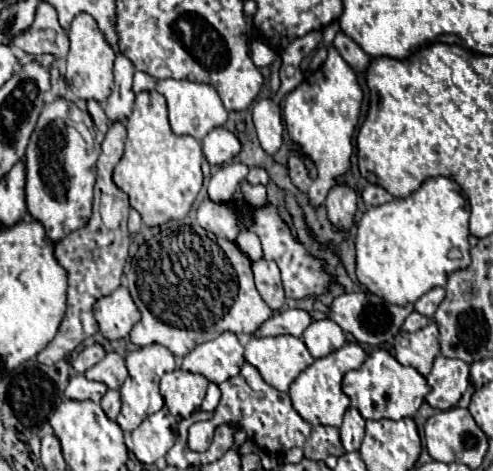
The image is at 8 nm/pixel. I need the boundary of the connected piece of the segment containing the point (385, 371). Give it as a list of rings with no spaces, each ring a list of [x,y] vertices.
[[[387,349],[373,351],[359,369],[347,371],[341,389],[351,399],[351,405],[359,409],[363,419],[395,419],[395,421],[401,417],[413,417],[429,391],[425,377],[419,375],[413,367],[401,365]]]

